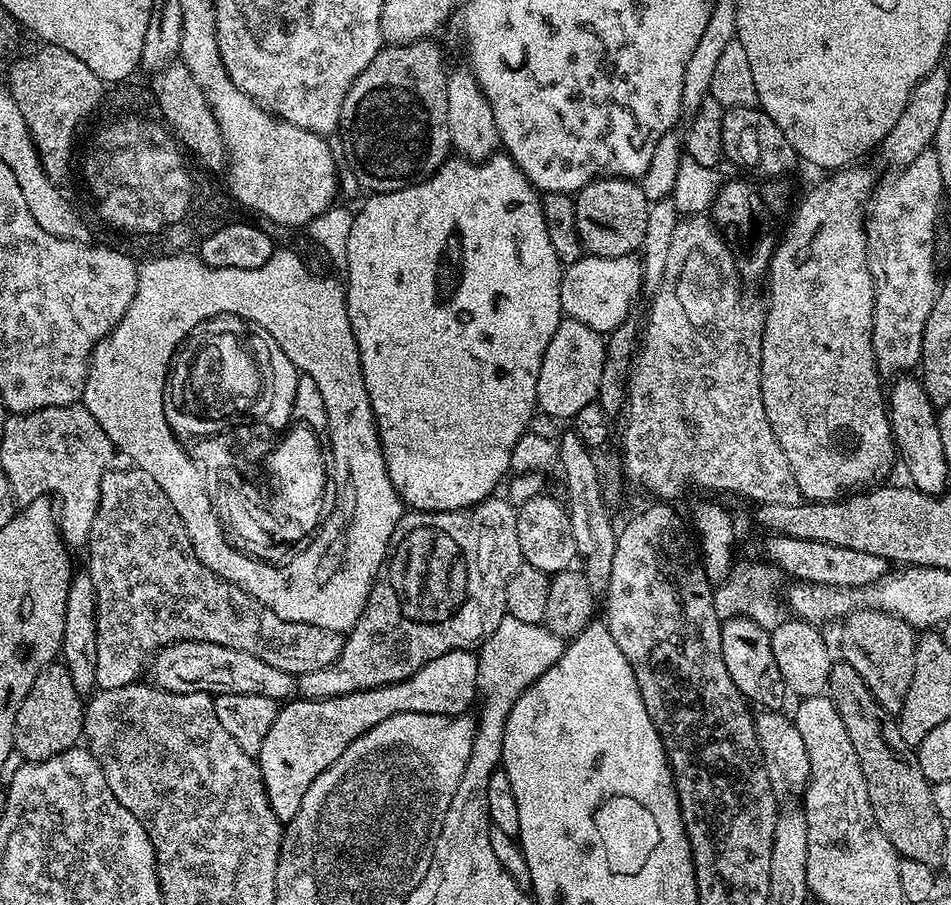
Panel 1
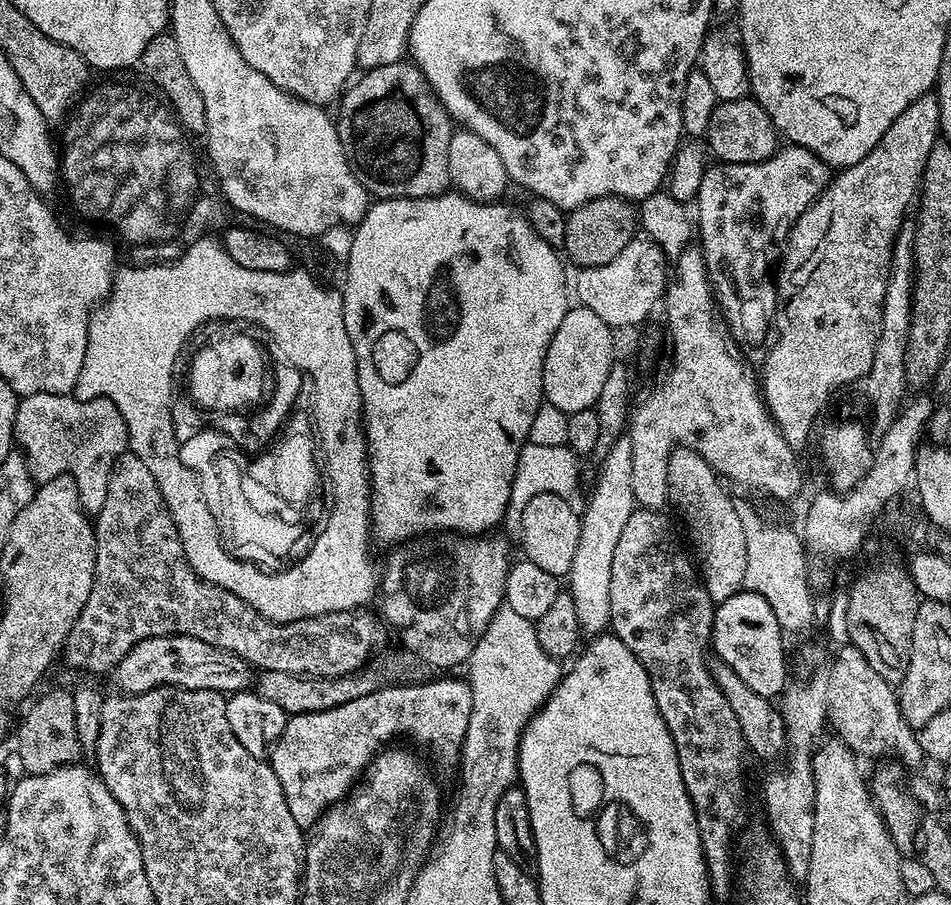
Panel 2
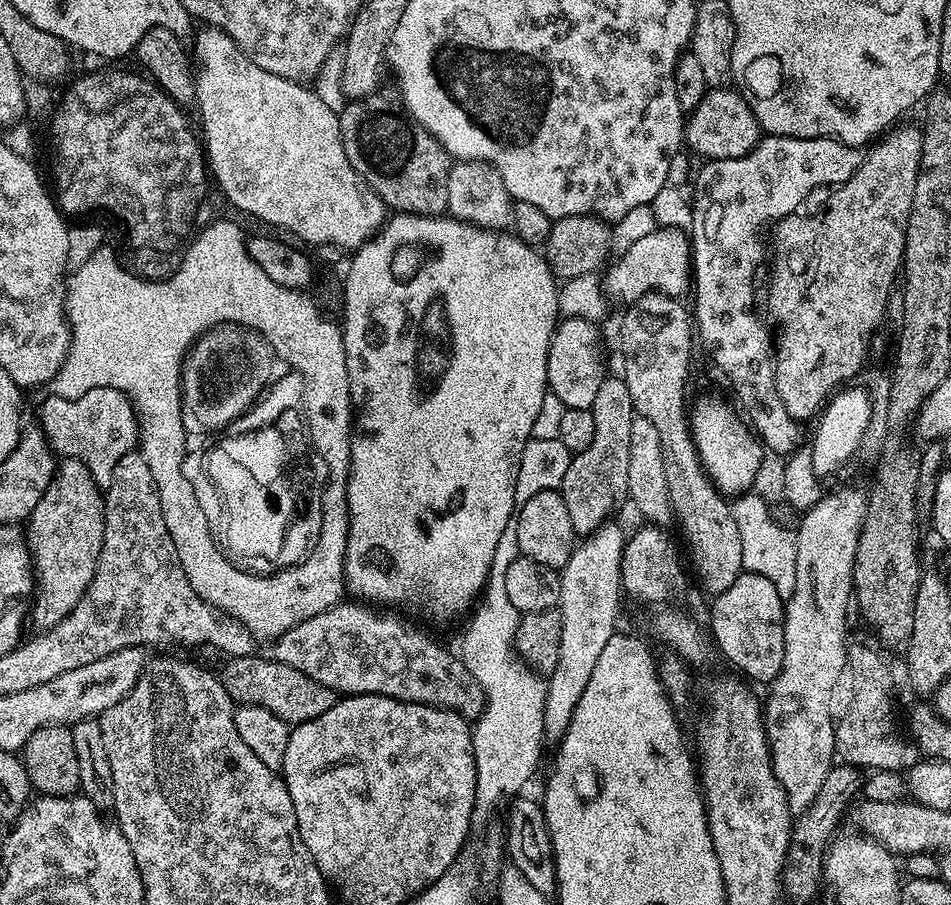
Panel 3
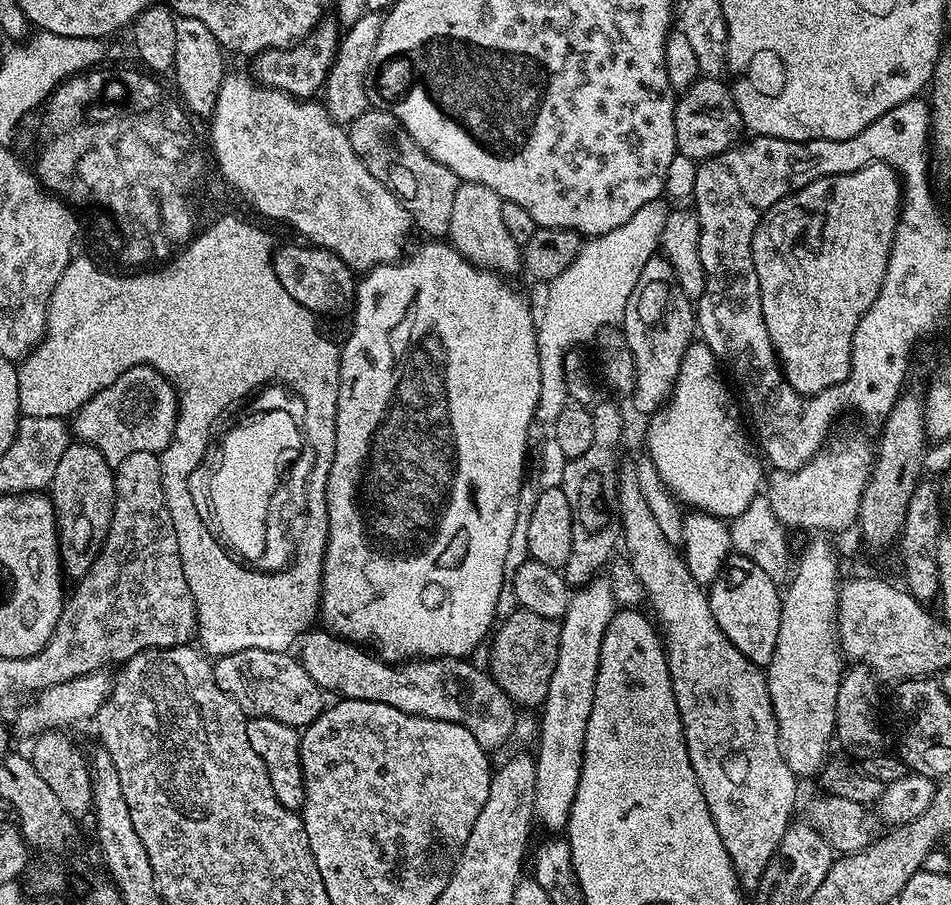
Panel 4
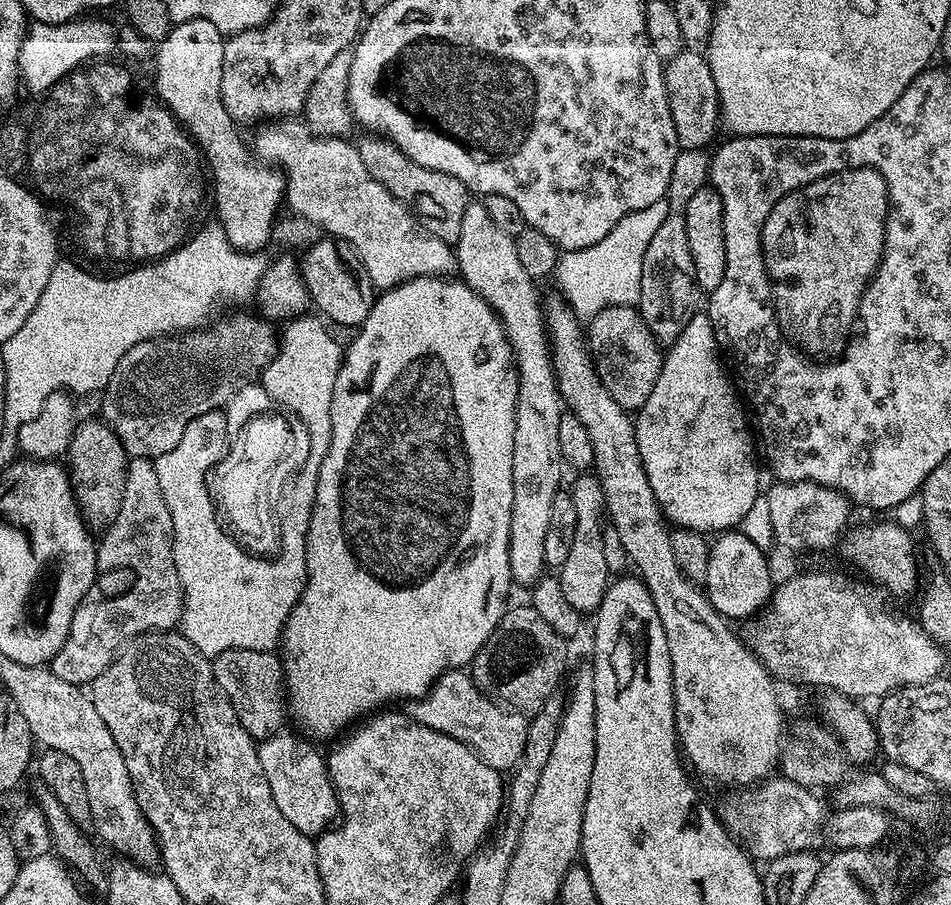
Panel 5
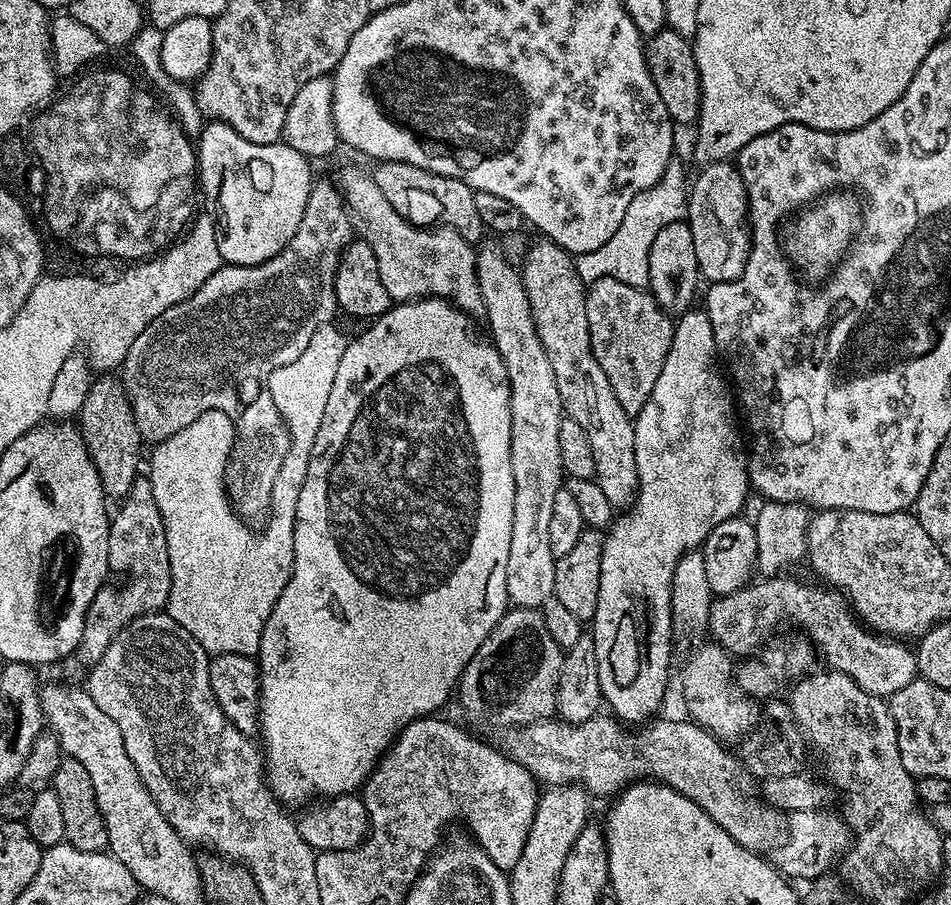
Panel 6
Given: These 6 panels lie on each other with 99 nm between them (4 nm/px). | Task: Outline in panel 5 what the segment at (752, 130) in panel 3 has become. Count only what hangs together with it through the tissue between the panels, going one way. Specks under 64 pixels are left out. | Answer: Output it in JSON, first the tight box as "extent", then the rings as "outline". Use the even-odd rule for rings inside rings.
{"extent":[664,50,721,149],"outline":[[[685,50],[674,54],[664,64],[664,85],[670,106],[670,118],[674,118],[676,142],[681,149],[709,147],[721,127],[718,86],[714,86],[714,74],[710,74],[707,55],[700,50]]]}

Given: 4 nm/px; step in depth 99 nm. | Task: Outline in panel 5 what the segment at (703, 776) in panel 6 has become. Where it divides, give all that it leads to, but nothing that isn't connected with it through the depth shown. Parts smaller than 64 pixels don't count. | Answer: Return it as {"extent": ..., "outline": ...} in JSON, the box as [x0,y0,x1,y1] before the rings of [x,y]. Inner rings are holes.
{"extent":[406,671,826,862],"outline":[[[467,671],[443,672],[428,688],[426,695],[407,705],[406,712],[414,722],[462,742],[479,754],[486,766],[501,774],[512,770],[522,758],[529,717],[493,700],[491,696],[485,696]],[[776,774],[737,792],[740,793],[718,808],[718,820],[727,835],[739,842],[753,861],[769,862],[791,852],[807,852],[816,848],[820,836],[822,840],[826,815],[824,804],[813,789],[798,786],[798,782],[790,782],[783,774]]]}

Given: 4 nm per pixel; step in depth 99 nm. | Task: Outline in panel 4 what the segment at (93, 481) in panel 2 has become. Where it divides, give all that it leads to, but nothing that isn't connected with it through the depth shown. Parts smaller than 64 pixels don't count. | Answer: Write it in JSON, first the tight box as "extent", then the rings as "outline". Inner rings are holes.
{"extent":[70,364,177,466],"outline":[[[137,364],[133,368],[125,368],[118,379],[110,382],[110,386],[93,391],[89,395],[88,401],[71,417],[70,432],[79,443],[94,446],[104,455],[108,464],[115,466],[130,458],[130,454],[163,452],[165,446],[172,440],[177,411],[175,389],[155,368],[149,367],[148,364]]]}

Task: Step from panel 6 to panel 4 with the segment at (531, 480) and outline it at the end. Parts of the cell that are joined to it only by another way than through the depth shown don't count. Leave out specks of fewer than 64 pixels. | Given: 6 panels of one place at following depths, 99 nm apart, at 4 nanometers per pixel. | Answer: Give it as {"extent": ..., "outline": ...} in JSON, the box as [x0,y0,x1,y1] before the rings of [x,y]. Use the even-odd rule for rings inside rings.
{"extent":[447,182,522,274],"outline":[[[478,182],[460,183],[458,194],[454,194],[447,239],[471,264],[491,268],[493,272],[501,274],[519,273],[522,268],[522,245],[510,238],[510,233],[502,222],[503,205],[500,195],[490,190],[490,186],[482,186]]]}

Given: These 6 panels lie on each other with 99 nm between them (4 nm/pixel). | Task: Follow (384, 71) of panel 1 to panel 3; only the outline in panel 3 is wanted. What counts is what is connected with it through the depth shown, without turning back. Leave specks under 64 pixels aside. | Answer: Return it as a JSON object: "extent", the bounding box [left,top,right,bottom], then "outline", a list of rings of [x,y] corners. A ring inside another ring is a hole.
{"extent":[339,94,454,216],"outline":[[[373,94],[361,100],[345,103],[343,112],[339,113],[342,146],[346,150],[346,158],[350,158],[350,166],[367,182],[377,194],[384,199],[385,205],[397,213],[409,212],[412,216],[442,216],[448,211],[450,202],[450,170],[454,163],[448,151],[418,123],[409,116],[399,99],[391,100],[388,96]]]}

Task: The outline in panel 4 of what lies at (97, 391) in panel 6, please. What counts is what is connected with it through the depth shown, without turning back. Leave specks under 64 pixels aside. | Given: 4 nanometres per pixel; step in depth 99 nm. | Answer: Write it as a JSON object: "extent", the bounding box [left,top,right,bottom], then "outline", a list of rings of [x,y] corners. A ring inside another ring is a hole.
{"extent":[50,442,116,582],"outline":[[[79,442],[69,443],[66,454],[62,454],[62,458],[58,462],[58,466],[54,469],[54,478],[50,485],[50,499],[52,501],[52,509],[56,515],[56,536],[60,540],[60,563],[65,577],[71,578],[73,581],[79,582],[87,572],[92,569],[92,563],[98,558],[100,547],[104,544],[106,534],[110,530],[110,522],[114,514],[114,502],[116,501],[116,478],[114,475],[113,465],[106,462],[106,458],[94,446],[89,444],[81,444]]]}

